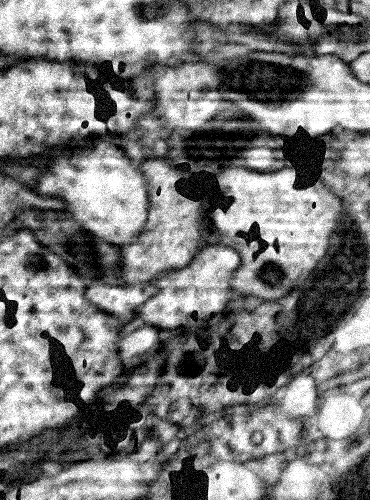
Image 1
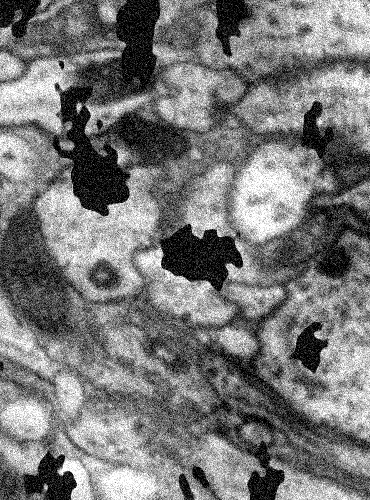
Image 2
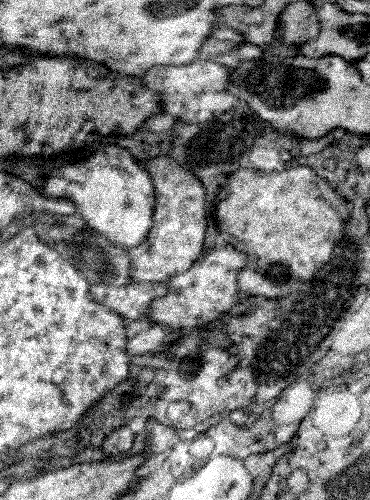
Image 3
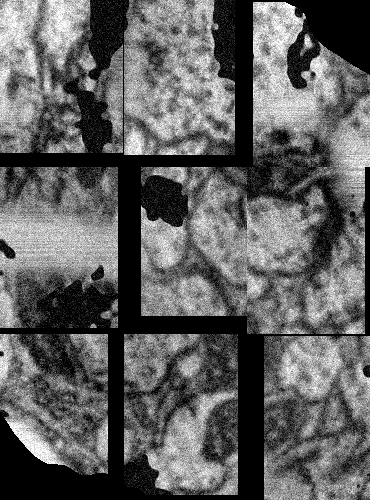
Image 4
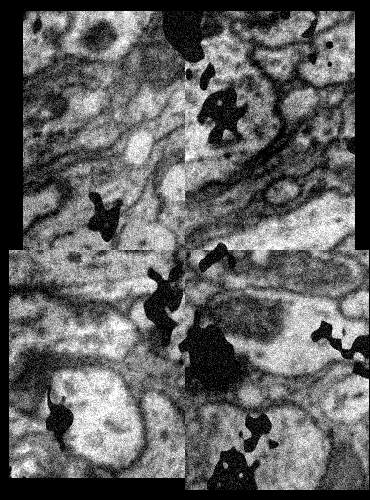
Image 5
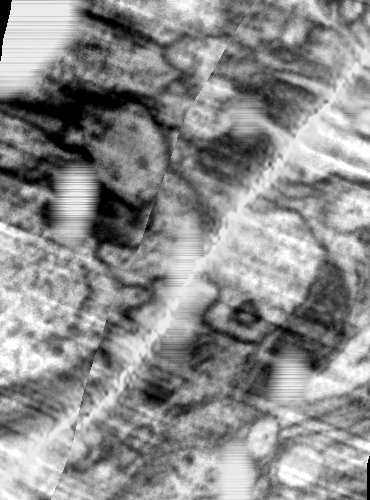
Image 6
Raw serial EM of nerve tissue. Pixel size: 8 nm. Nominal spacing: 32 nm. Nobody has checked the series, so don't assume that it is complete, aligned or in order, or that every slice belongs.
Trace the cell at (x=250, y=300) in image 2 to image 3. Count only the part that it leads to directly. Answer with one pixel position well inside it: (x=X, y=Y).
(x=129, y=301)

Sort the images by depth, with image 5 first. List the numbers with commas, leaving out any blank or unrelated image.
5, 2, 6, 1, 4, 3

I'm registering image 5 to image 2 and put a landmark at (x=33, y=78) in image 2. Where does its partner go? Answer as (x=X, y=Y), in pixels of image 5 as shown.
(x=335, y=317)

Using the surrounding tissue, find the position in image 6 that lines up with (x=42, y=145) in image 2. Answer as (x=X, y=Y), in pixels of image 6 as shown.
(x=322, y=194)

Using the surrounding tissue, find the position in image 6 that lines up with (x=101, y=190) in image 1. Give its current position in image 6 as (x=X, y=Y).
(x=128, y=151)

